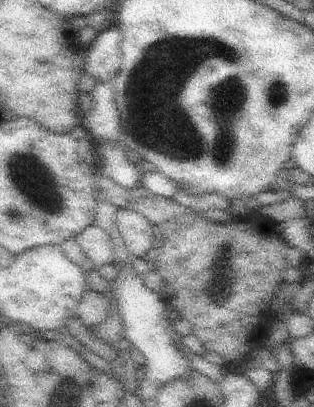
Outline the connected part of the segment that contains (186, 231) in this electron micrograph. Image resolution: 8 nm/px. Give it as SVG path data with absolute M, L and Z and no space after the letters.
M142 185L127 191L127 206L161 229L161 252L155 261L155 270L166 282L162 297L169 307L177 311L179 318L190 323L192 334L203 343L205 351L215 353L219 361L227 361L229 368L236 369L248 362L269 333L271 319L267 317L267 311L272 309L271 299L277 285L283 281L283 271L290 268L285 257L289 245L280 236L277 224L257 212L243 221L241 217L235 217L235 221L226 223L211 222L195 209L183 206L173 198L154 194Z

